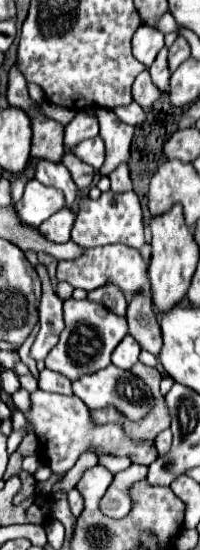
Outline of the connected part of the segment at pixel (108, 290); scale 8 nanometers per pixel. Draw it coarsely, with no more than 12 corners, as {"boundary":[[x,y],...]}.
{"boundary":[[111,285],[89,291],[91,301],[103,303],[117,315],[125,315],[127,299]]}

